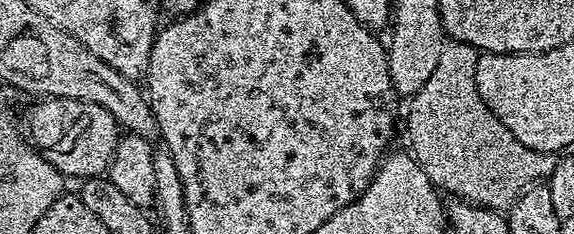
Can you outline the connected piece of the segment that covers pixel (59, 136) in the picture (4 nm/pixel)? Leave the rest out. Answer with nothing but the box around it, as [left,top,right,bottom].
[23,97,123,178]

